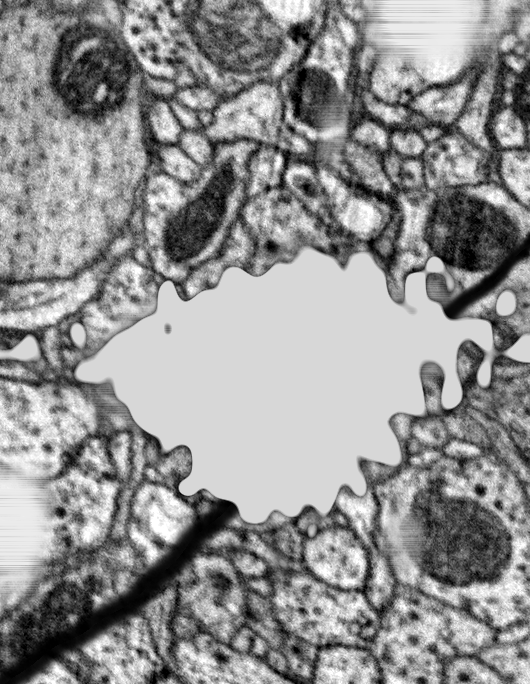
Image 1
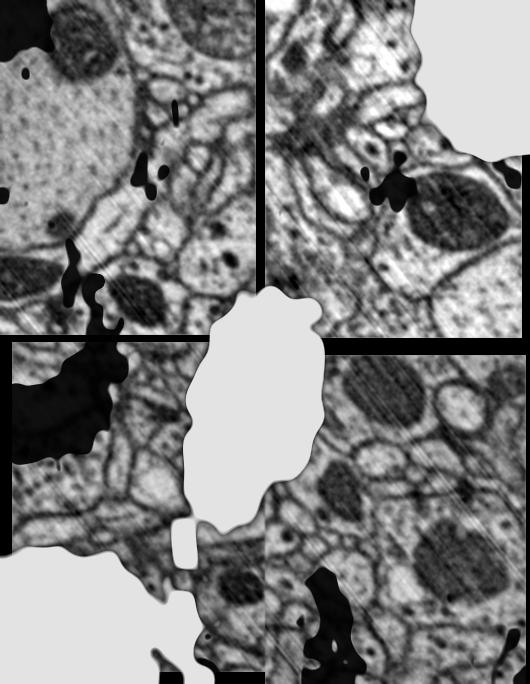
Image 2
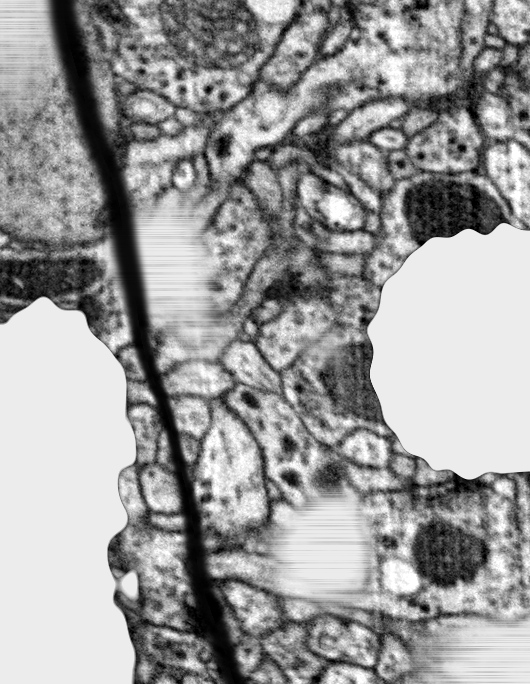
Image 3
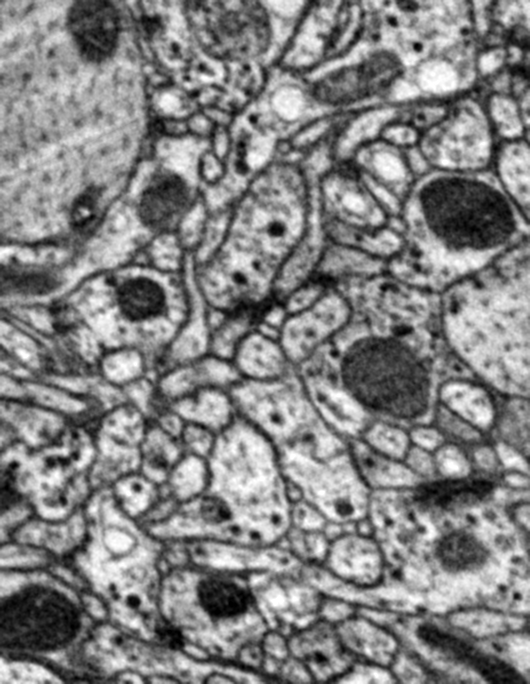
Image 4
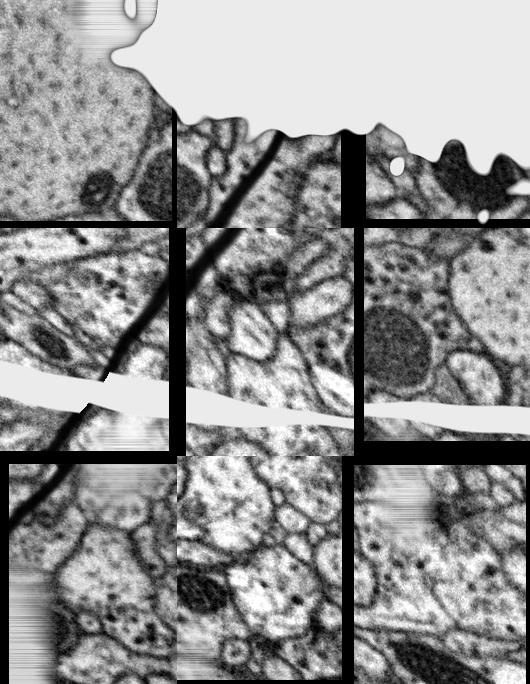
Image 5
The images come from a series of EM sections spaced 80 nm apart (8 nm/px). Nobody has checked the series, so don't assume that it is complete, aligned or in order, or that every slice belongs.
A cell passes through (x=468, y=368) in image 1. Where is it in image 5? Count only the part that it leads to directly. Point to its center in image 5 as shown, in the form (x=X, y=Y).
(x=476, y=373)

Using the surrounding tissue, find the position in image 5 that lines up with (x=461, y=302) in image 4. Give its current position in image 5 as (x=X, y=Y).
(x=469, y=265)

